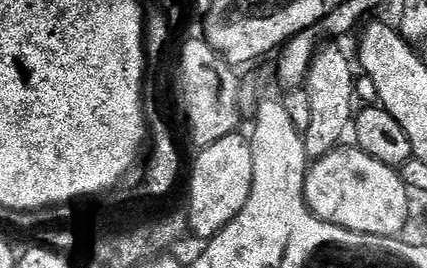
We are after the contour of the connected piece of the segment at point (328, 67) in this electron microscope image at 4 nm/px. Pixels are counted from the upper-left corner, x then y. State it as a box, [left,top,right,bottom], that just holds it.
[302,46,355,161]

